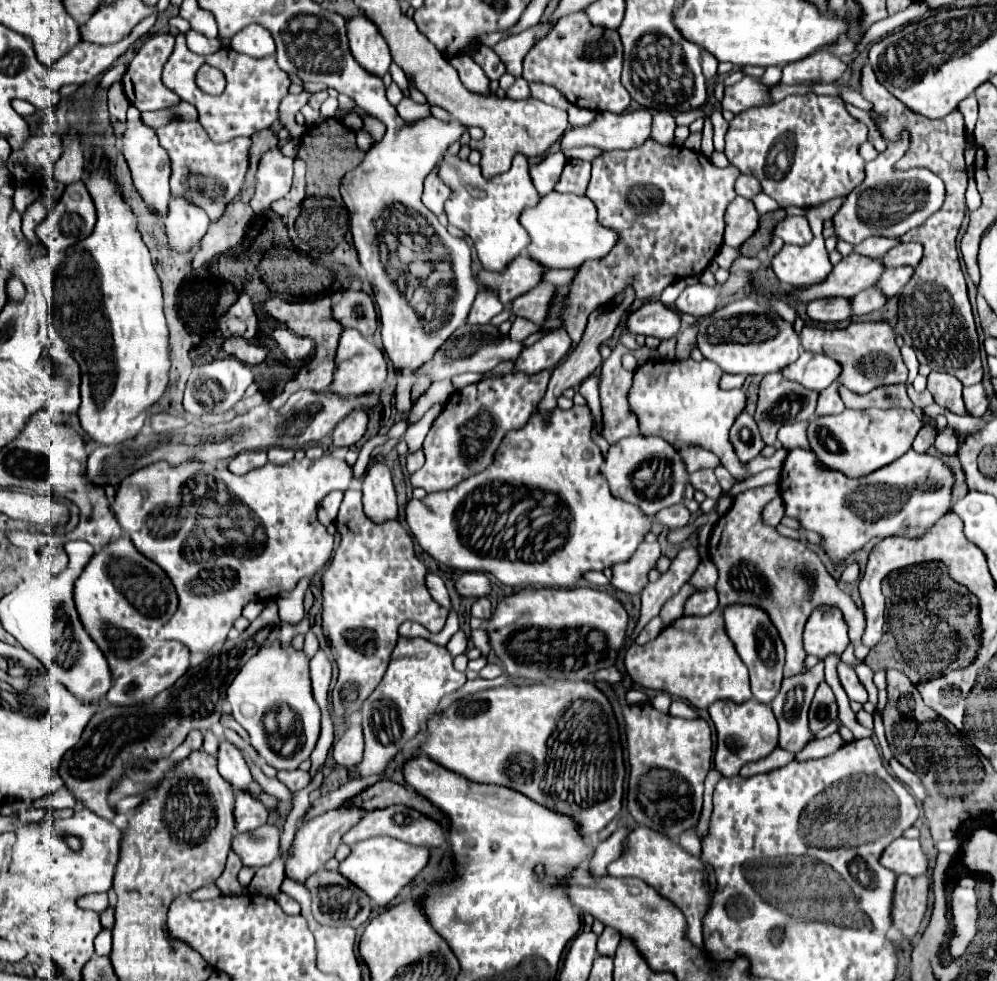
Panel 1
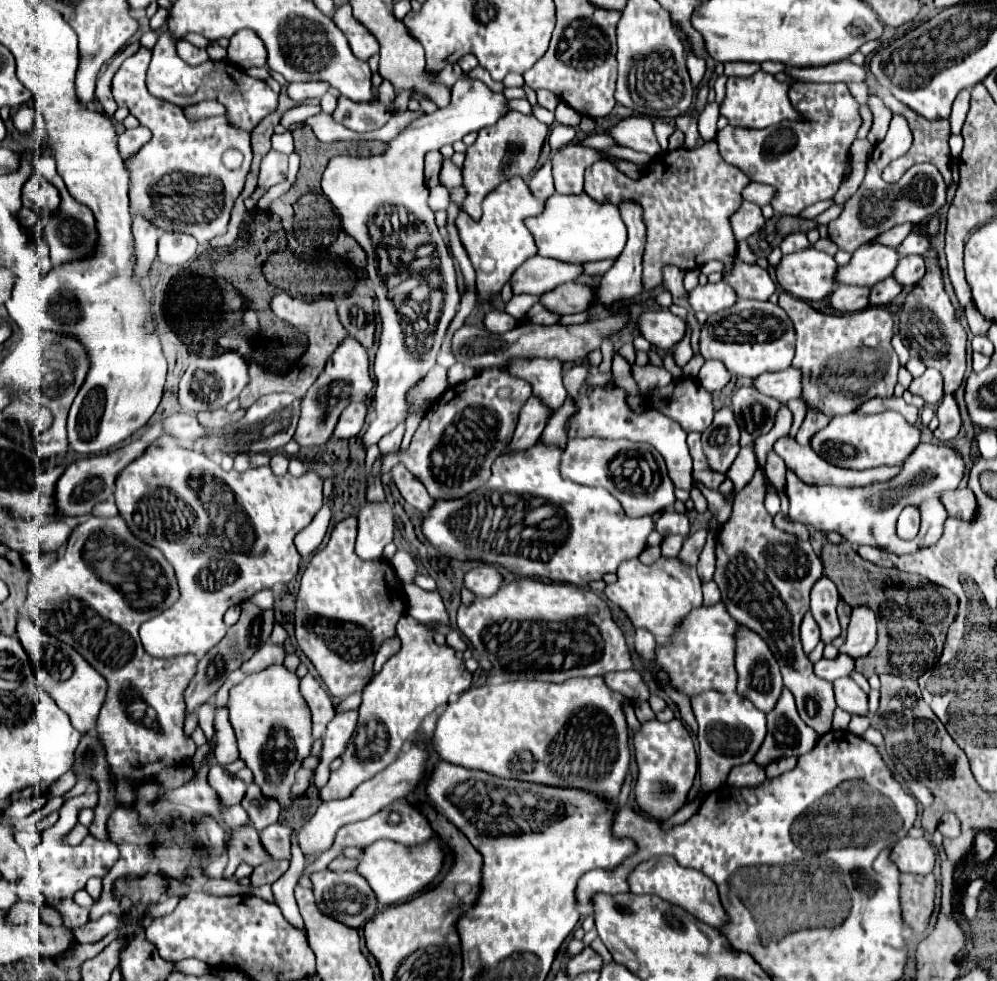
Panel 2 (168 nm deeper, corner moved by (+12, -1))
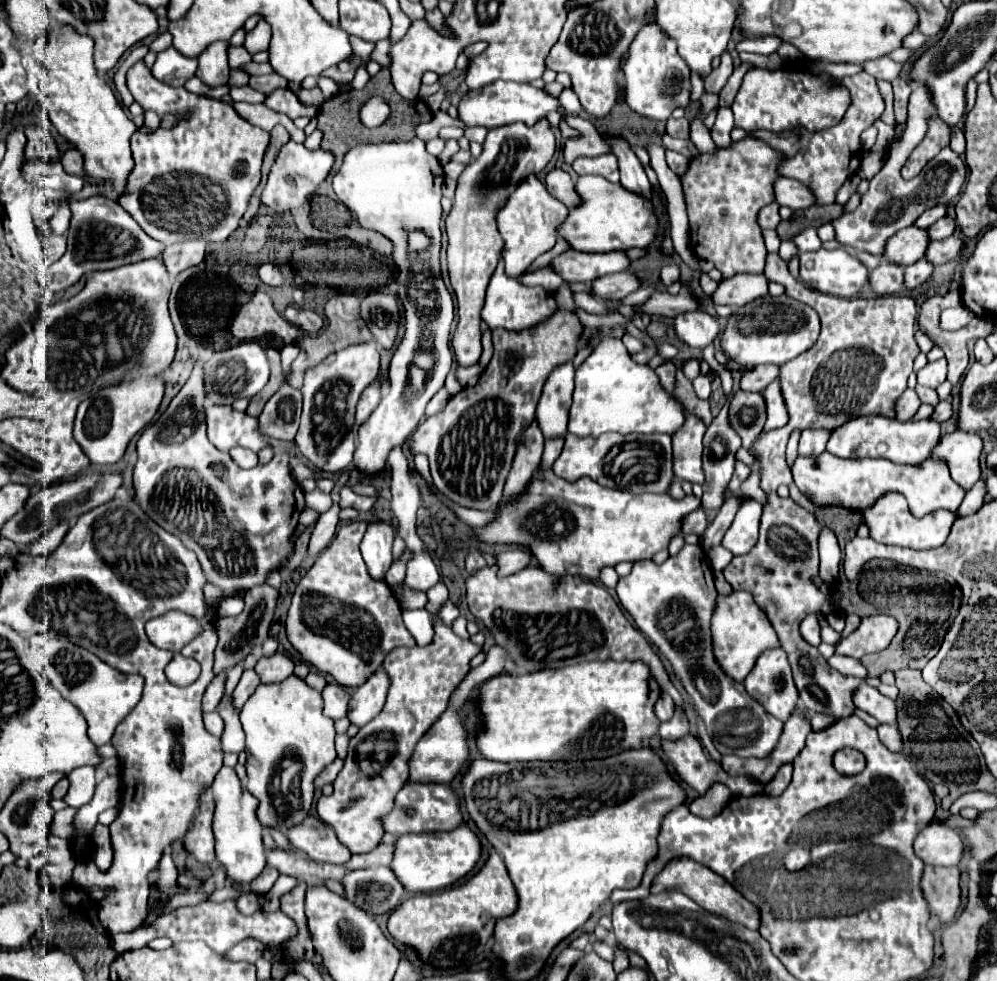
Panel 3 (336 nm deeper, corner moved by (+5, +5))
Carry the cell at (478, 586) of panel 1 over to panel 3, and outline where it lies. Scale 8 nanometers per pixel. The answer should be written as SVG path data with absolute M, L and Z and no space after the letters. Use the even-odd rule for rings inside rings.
M515 549L515 551L503 551L495 559L497 559L495 565L497 565L497 575L499 577L507 577L511 573L517 573L517 571L525 569L529 565L529 561L531 561L529 553L519 551L519 549Z

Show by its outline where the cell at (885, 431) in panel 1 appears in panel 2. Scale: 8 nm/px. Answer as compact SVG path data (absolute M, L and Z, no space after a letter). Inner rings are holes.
M886 411L882 415L848 413L830 419L828 427L812 439L812 449L828 463L846 469L870 469L880 465L902 465L920 443L920 429L906 423L902 415Z

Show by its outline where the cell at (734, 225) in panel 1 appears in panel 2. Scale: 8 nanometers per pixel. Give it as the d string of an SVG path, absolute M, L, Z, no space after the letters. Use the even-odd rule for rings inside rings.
M742 203L742 211L738 211L738 215L734 215L732 219L732 227L734 227L734 235L738 241L748 239L750 235L758 233L764 225L764 216L760 207L754 203Z

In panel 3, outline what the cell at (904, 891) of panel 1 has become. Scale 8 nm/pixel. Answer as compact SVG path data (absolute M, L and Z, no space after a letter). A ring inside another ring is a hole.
M925 867L921 877L921 889L929 905L931 915L941 923L949 923L961 903L959 895L959 869L957 867Z

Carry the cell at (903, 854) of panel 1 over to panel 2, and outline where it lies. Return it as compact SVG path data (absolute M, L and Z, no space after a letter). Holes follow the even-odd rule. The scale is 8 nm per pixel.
M904 837L900 839L892 849L892 861L898 865L902 873L932 873L938 859L936 847L930 843L930 839L920 837Z

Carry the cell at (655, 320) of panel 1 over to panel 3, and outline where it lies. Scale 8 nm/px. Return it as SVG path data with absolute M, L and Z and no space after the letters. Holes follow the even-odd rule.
M703 311L681 313L681 317L673 319L673 329L679 341L697 349L713 343L713 339L719 335L717 319Z

